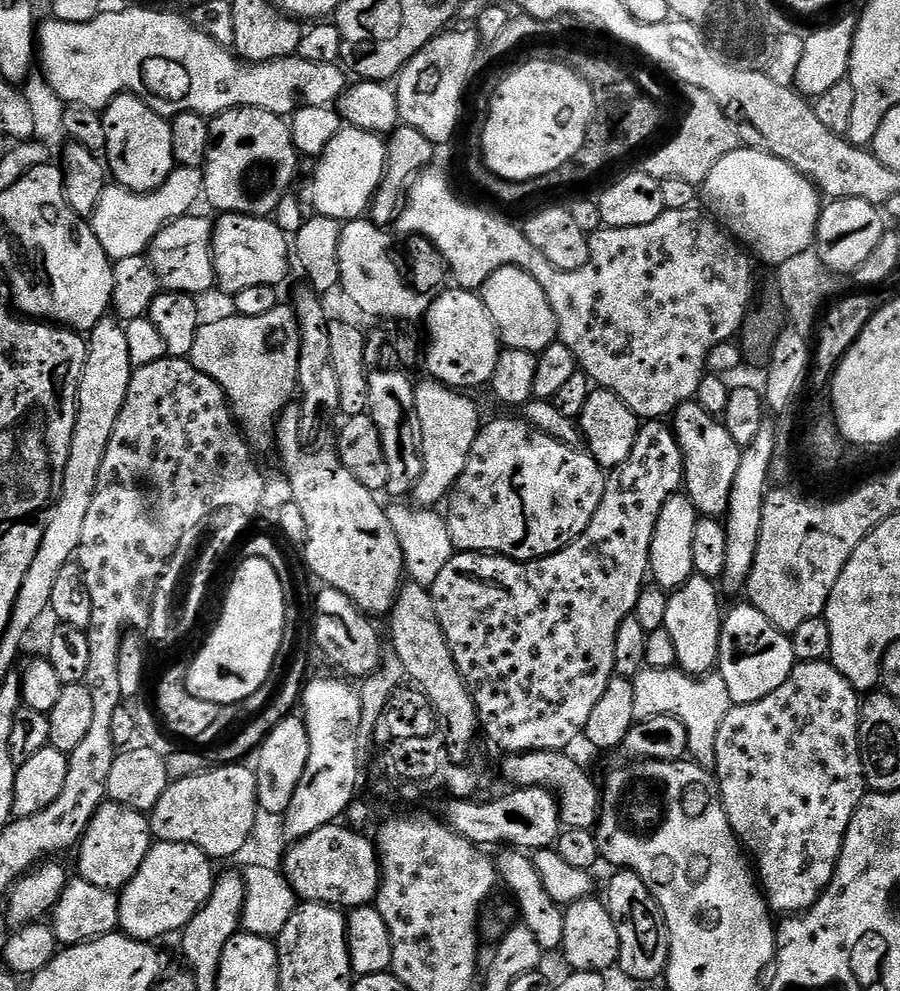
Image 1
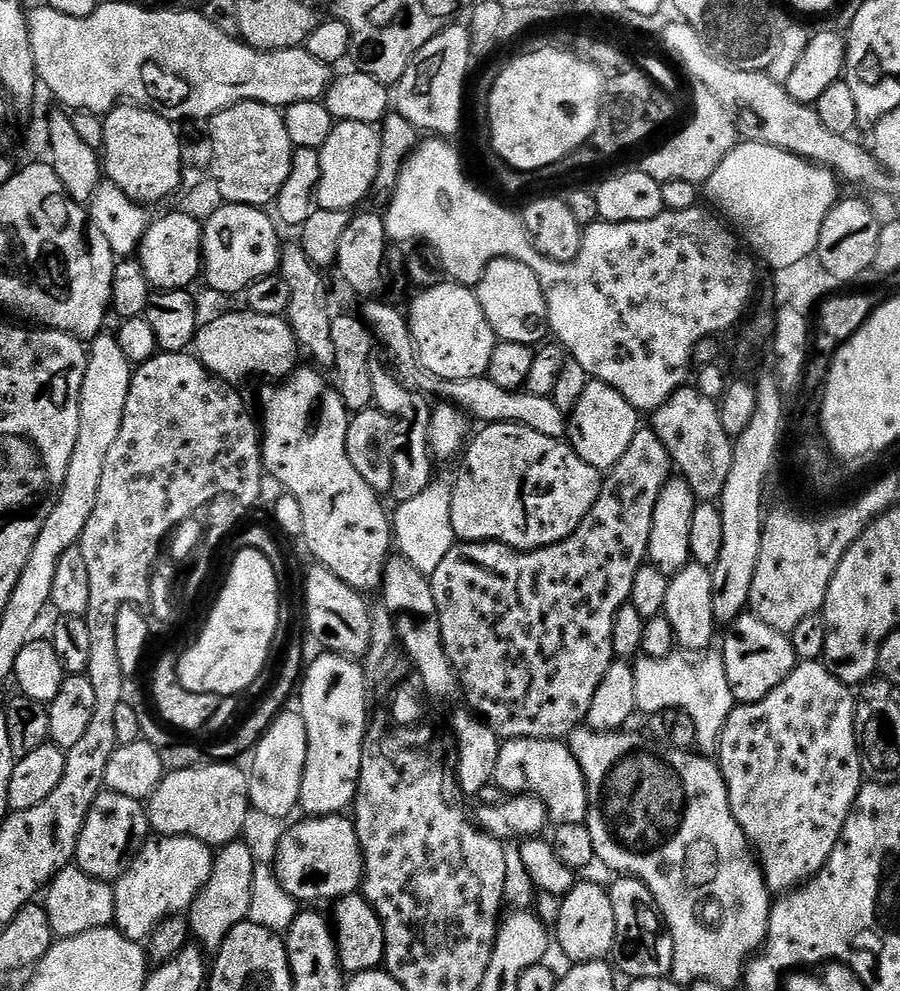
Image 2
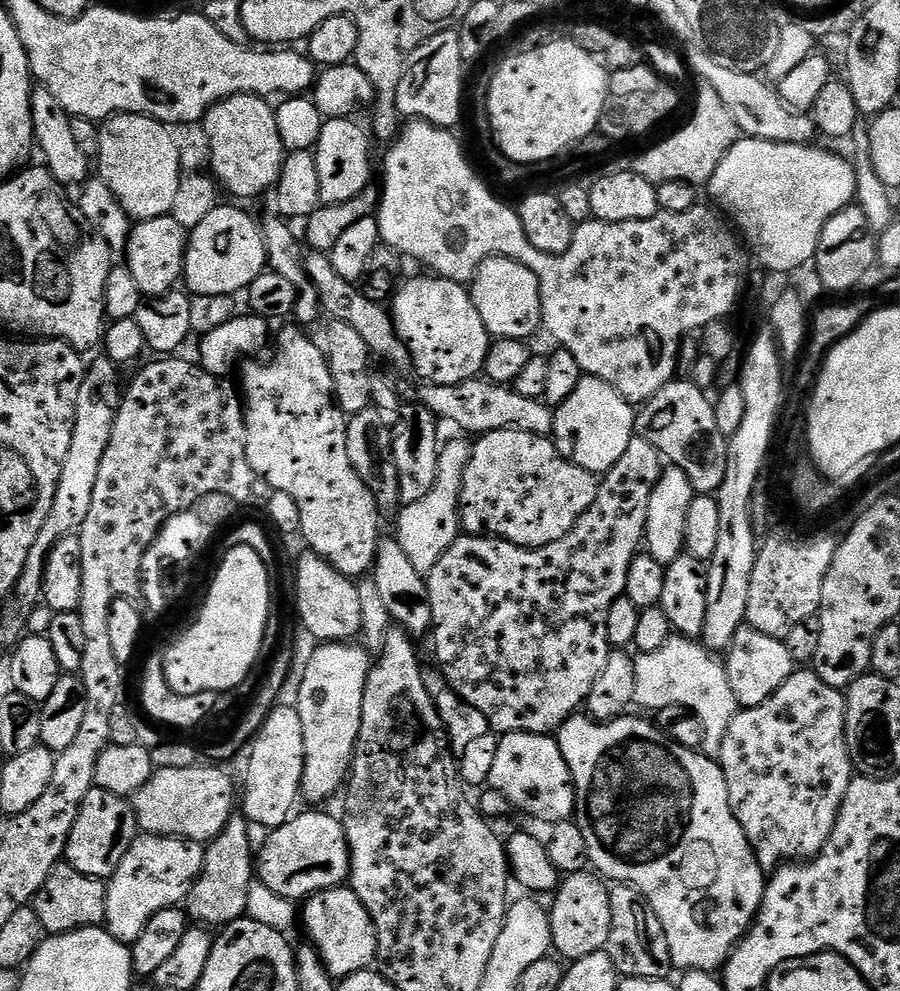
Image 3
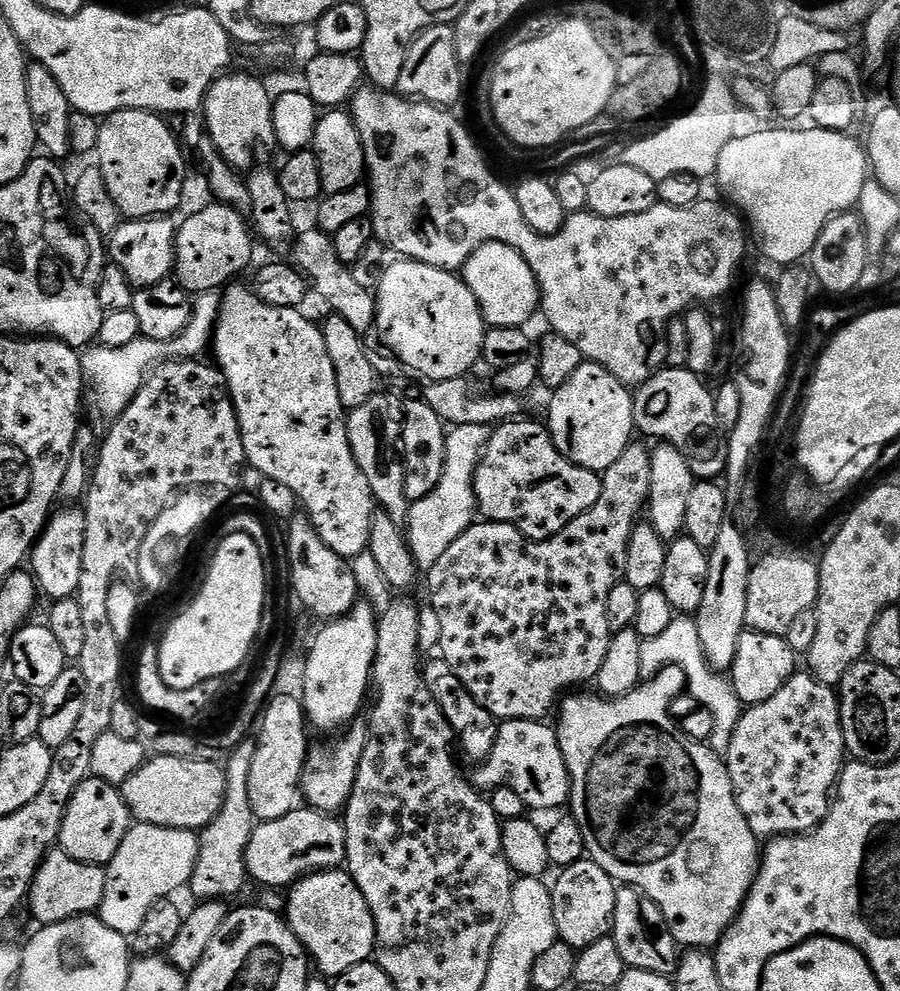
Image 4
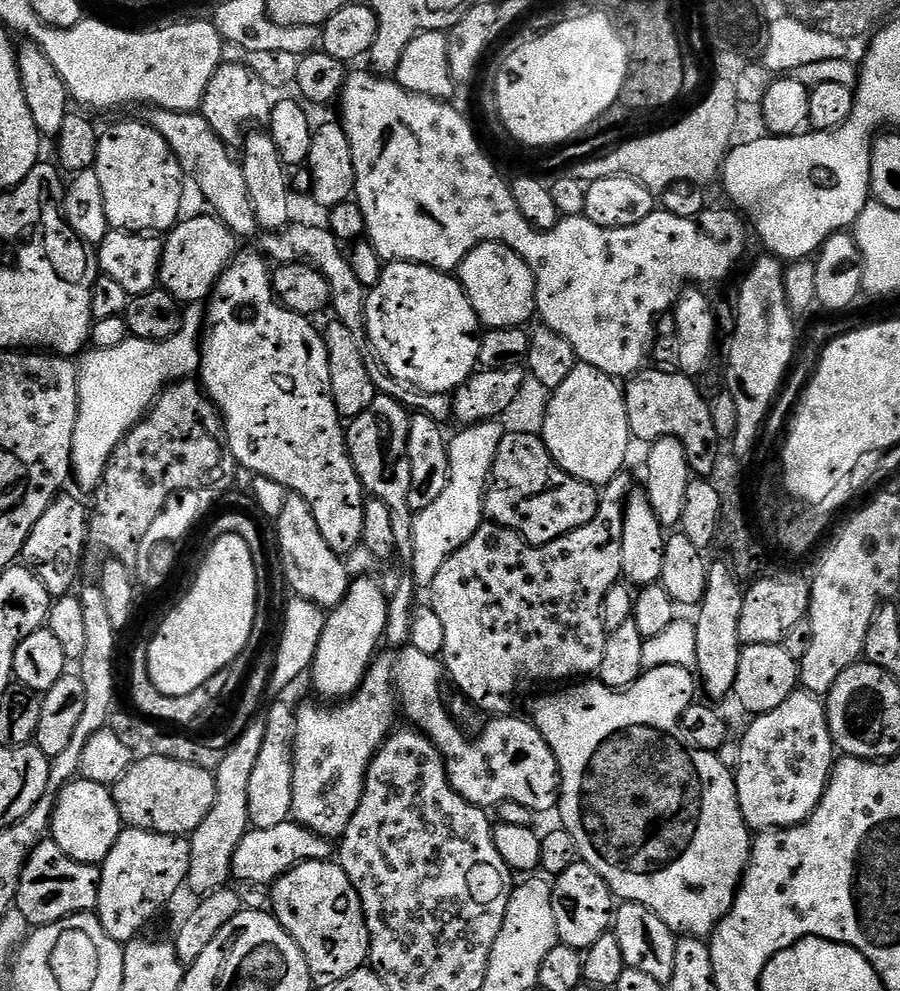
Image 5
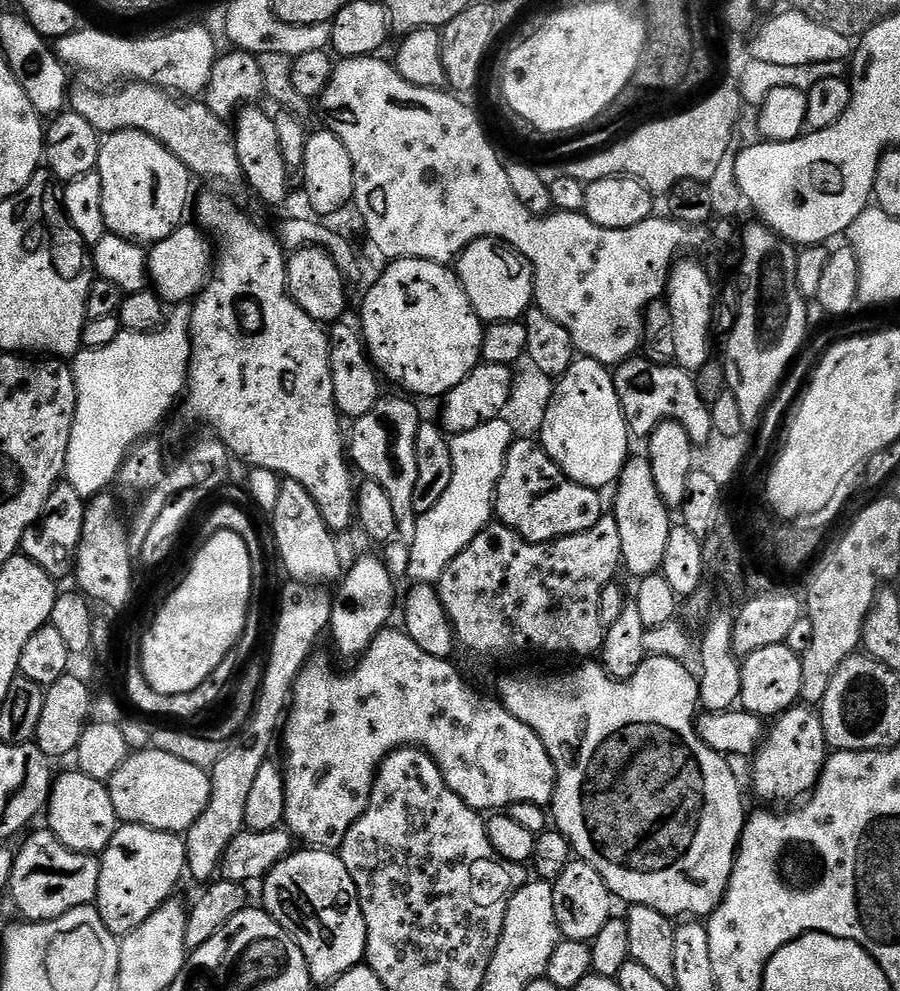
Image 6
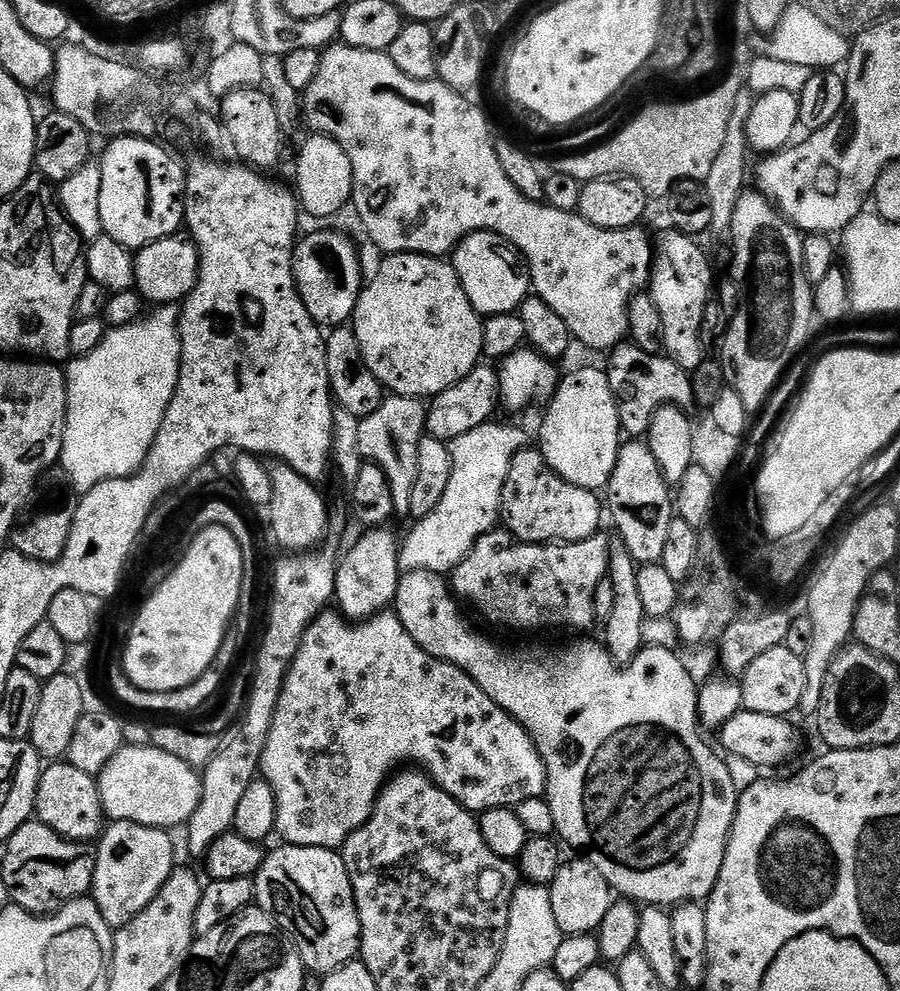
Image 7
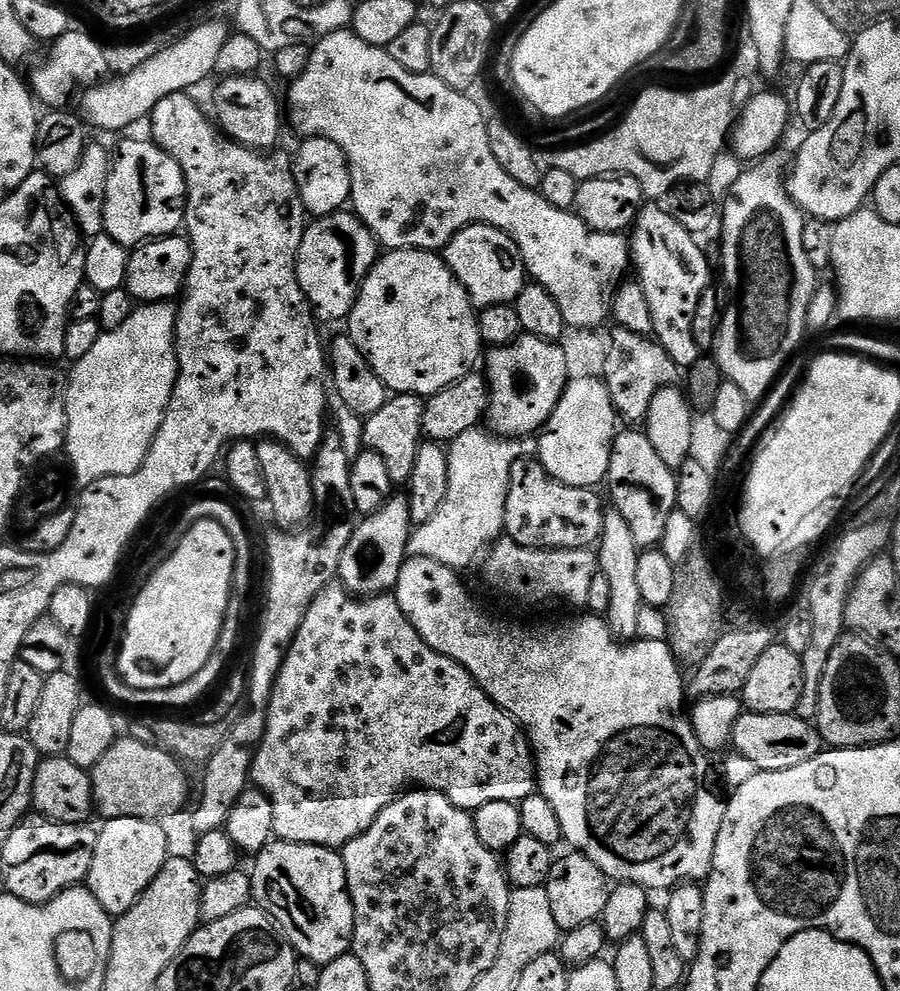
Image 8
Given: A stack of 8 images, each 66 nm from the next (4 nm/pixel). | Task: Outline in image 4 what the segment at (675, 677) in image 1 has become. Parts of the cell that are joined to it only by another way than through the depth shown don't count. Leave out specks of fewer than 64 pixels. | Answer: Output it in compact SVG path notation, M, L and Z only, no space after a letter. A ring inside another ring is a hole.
M680 614L672 619L670 626L660 636L642 643L641 681L649 681L664 668L677 668L688 679L687 695L693 696L699 707L705 708L712 715L712 738L710 747L717 754L727 753L730 738L738 726L742 715L742 705L731 683L723 675L713 672L706 662L706 654L702 654L702 642L698 639L698 626L695 619Z

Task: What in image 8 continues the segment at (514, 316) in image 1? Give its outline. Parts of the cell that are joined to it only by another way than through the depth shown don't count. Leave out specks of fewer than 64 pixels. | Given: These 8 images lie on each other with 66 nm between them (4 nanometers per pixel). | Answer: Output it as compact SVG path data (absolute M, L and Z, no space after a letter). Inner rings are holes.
M466 226L454 234L452 241L443 248L442 255L477 309L512 304L524 289L526 273L518 246L514 246L512 239L494 226Z

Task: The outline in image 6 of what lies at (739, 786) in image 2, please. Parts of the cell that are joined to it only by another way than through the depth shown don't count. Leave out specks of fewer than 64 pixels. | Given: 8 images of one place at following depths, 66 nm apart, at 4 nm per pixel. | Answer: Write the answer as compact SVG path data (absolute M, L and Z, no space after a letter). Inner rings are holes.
M812 706L787 708L771 721L760 747L751 757L752 792L764 803L761 805L791 805L807 797L815 788L829 755L828 739L819 711Z

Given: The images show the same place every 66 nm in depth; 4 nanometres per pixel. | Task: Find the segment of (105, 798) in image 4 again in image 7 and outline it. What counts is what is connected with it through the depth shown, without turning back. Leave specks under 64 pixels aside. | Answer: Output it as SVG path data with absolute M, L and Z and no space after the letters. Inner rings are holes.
M67 762L49 763L40 773L35 819L68 840L95 841L106 824L96 782L97 777L78 770L78 766Z

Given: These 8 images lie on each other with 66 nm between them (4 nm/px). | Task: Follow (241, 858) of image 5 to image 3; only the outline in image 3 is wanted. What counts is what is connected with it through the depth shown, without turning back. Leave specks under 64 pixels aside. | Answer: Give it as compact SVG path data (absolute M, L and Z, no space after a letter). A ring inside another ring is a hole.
M324 810L308 811L312 812L302 813L303 811L301 811L299 814L293 815L292 819L282 826L271 829L265 835L268 837L265 838L264 845L261 848L259 845L258 855L254 860L254 872L258 879L266 886L270 886L270 890L274 890L274 894L282 894L282 898L293 902L303 902L319 892L341 887L349 879L352 871L352 859L343 823L337 817L335 820L334 817L320 812Z

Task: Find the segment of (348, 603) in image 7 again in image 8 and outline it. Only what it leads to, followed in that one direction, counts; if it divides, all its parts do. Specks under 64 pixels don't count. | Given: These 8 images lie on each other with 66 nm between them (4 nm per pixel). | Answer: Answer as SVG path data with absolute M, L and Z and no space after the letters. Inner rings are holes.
M404 494L393 495L386 506L382 506L382 510L363 517L353 527L350 542L346 542L346 550L342 550L339 583L357 598L391 593L408 556L408 540L412 537L413 527L408 497Z

